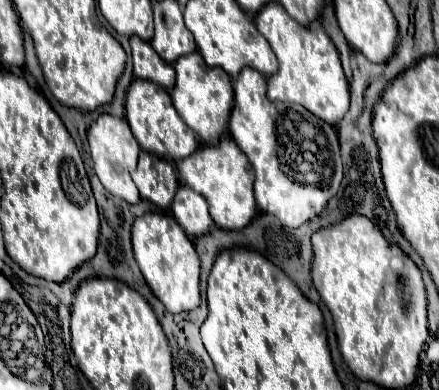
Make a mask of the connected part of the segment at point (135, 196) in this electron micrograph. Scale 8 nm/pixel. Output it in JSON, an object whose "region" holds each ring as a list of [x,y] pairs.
{"region":[[[101,115],[87,131],[87,141],[89,141],[89,149],[91,149],[91,157],[93,157],[93,167],[95,167],[95,173],[99,177],[99,181],[103,183],[103,187],[127,201],[127,203],[137,203],[139,201],[139,189],[135,187],[133,179],[131,179],[131,167],[137,163],[137,157],[139,157],[139,143],[137,139],[131,135],[131,129],[127,127],[127,121],[121,119],[121,117],[113,117],[113,115]]]}

